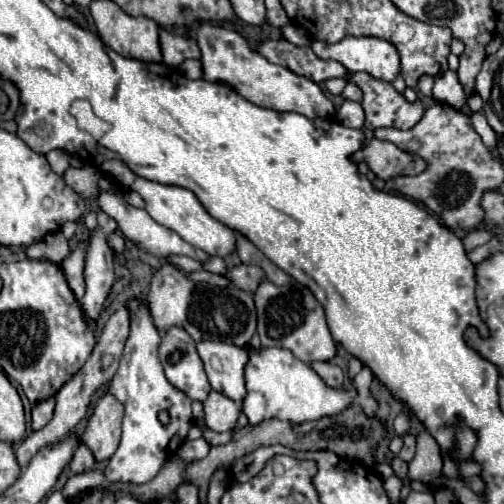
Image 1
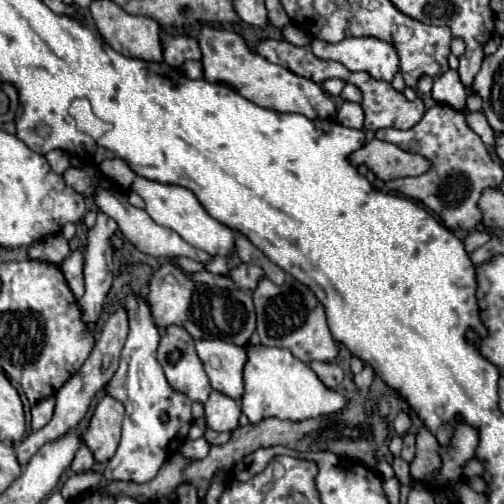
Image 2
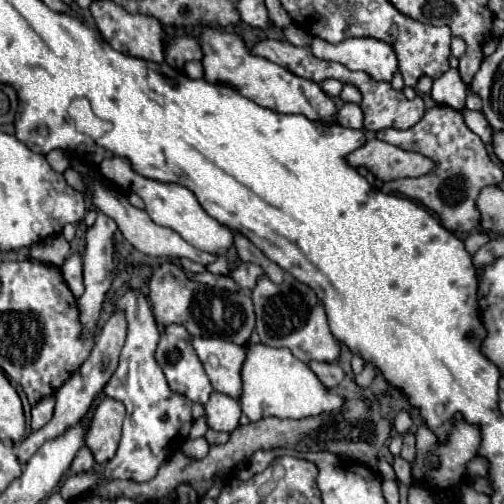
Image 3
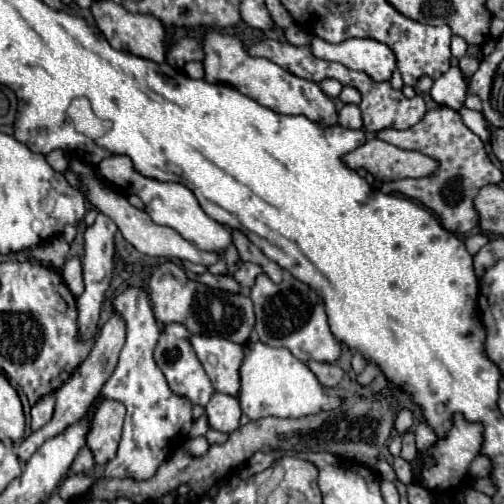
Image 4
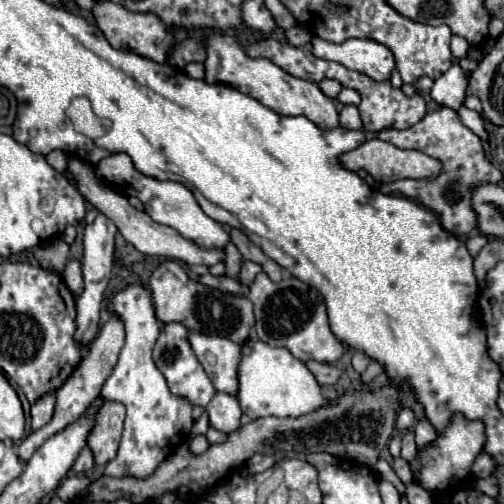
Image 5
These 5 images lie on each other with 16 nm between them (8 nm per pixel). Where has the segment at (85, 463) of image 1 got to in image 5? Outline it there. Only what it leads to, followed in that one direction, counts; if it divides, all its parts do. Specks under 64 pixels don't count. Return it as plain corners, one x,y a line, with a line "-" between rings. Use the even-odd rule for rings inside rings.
86,446
86,448
80,450
80,454
78,454
78,458
76,458
74,466
72,466
72,472
76,472
76,474
84,474
84,472
92,470
92,466
94,466
94,458
92,458
90,448

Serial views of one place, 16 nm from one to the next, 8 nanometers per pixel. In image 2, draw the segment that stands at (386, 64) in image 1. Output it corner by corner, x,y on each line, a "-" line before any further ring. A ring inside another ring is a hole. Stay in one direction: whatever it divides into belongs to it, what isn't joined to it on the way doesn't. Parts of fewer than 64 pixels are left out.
350,36
350,38
344,38
342,42
336,42
336,44
330,44
324,40
312,40
312,52
322,60
334,60
334,62
344,64
350,72
368,72
376,80
392,82
396,72
400,70
396,48
390,42
380,40
380,38
372,38
372,36
366,36
366,38

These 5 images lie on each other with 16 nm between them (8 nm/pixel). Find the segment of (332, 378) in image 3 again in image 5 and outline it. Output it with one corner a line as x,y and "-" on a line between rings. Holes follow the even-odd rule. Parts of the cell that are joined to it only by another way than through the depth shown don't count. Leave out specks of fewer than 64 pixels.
310,360
310,362
306,362
306,366
322,386
334,386
342,376
342,370
338,366
332,366
332,364
322,364
322,362

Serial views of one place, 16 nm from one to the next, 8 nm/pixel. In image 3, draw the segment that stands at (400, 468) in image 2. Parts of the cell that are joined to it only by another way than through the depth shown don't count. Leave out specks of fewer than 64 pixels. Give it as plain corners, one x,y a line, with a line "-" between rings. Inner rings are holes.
394,458
392,468
394,468
394,472
396,472
396,478
398,478
402,484
410,486
410,484
414,482
414,478
412,478
412,474
410,474
410,464
408,464
406,460
402,460
402,458

